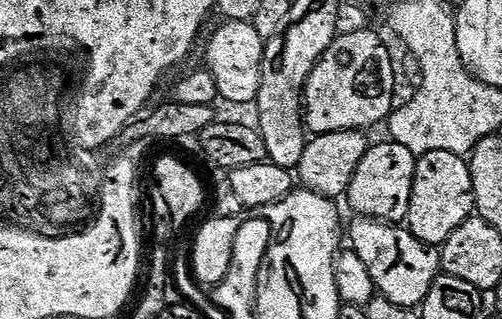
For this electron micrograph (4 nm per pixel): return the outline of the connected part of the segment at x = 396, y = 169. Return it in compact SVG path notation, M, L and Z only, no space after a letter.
M391 140L367 147L348 189L353 215L383 224L401 225L410 209L412 182L415 180L417 157L407 147Z

